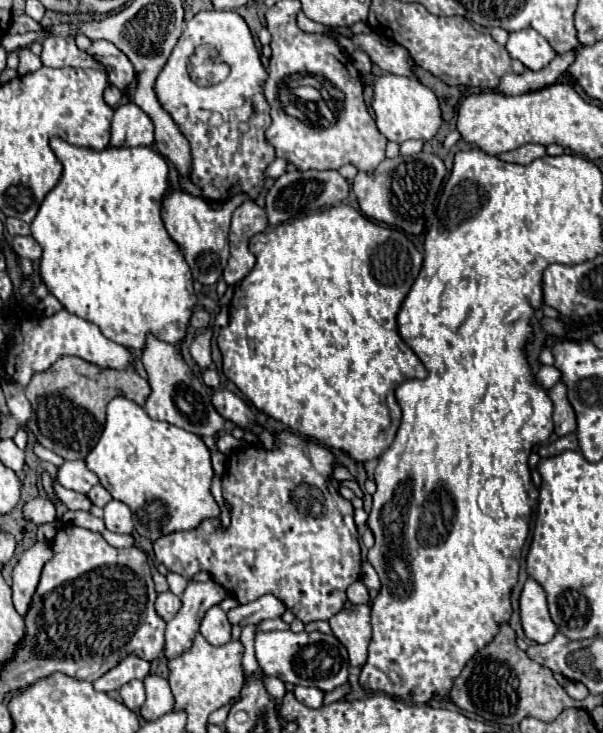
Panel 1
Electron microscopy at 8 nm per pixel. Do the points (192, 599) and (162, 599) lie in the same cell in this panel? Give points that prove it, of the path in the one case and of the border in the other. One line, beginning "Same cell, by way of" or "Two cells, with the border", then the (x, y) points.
Two cells, with the border (166, 623), (169, 620), (172, 620), (177, 615), (177, 612), (179, 612), (179, 610), (181, 609), (182, 602), (180, 596)

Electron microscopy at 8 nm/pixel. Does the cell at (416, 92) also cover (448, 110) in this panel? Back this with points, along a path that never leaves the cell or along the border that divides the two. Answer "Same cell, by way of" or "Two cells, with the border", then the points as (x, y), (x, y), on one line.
Two cells, with the border (415, 77), (419, 79), (419, 82), (422, 82), (423, 84), (425, 84), (425, 86), (428, 86), (437, 95), (445, 122)

